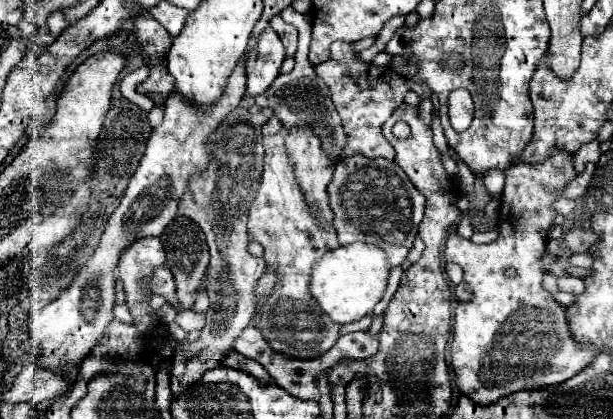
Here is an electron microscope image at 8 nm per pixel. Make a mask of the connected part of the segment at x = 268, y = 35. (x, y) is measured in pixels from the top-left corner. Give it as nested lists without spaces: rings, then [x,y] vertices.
[[[269,27],[259,35],[255,53],[257,53],[255,63],[251,65],[251,59],[247,61],[247,77],[249,77],[247,93],[249,95],[259,95],[273,83],[285,59],[285,47],[279,35],[275,35],[275,31]]]

